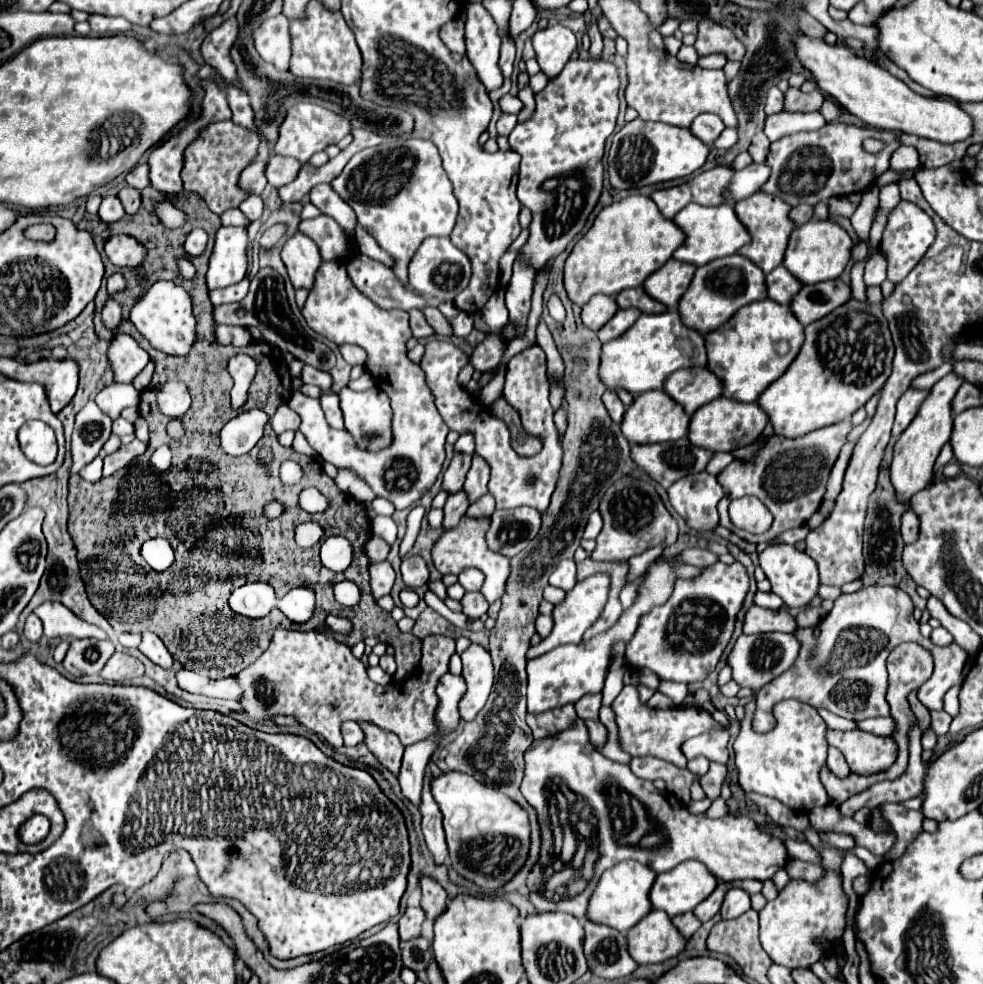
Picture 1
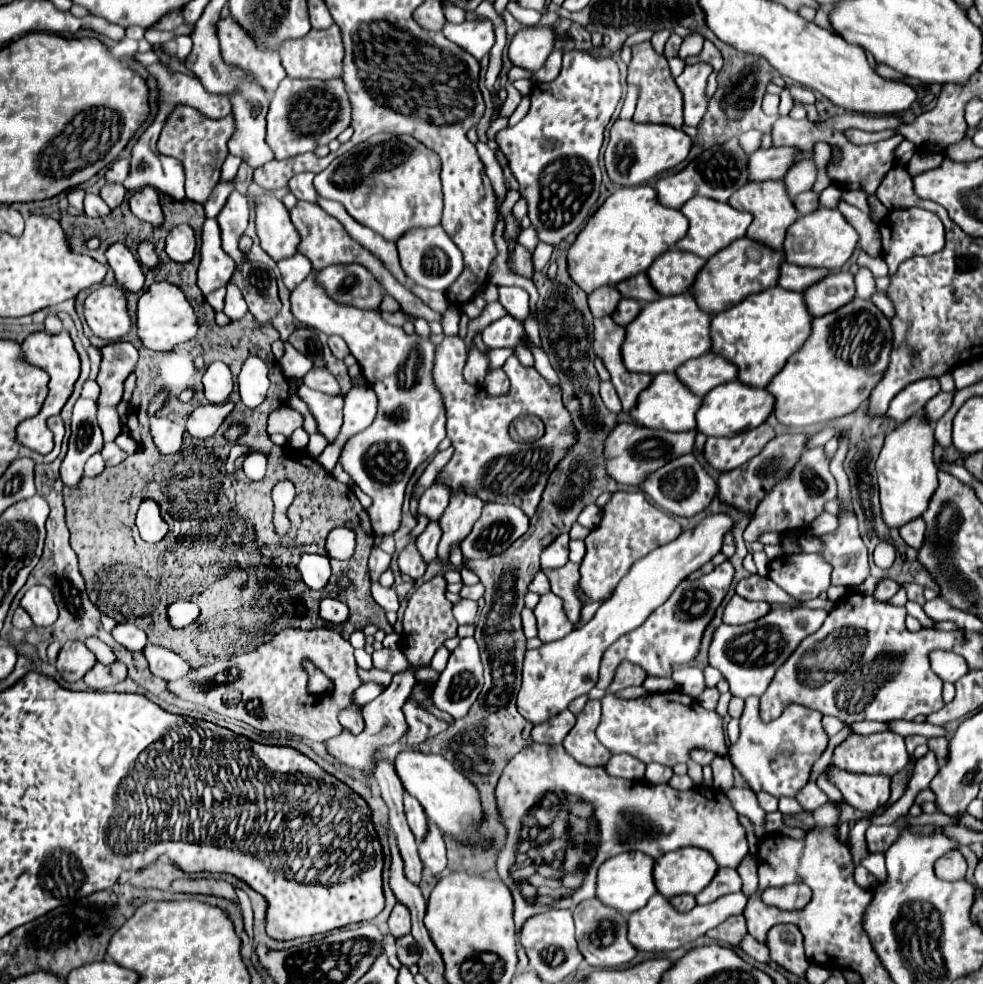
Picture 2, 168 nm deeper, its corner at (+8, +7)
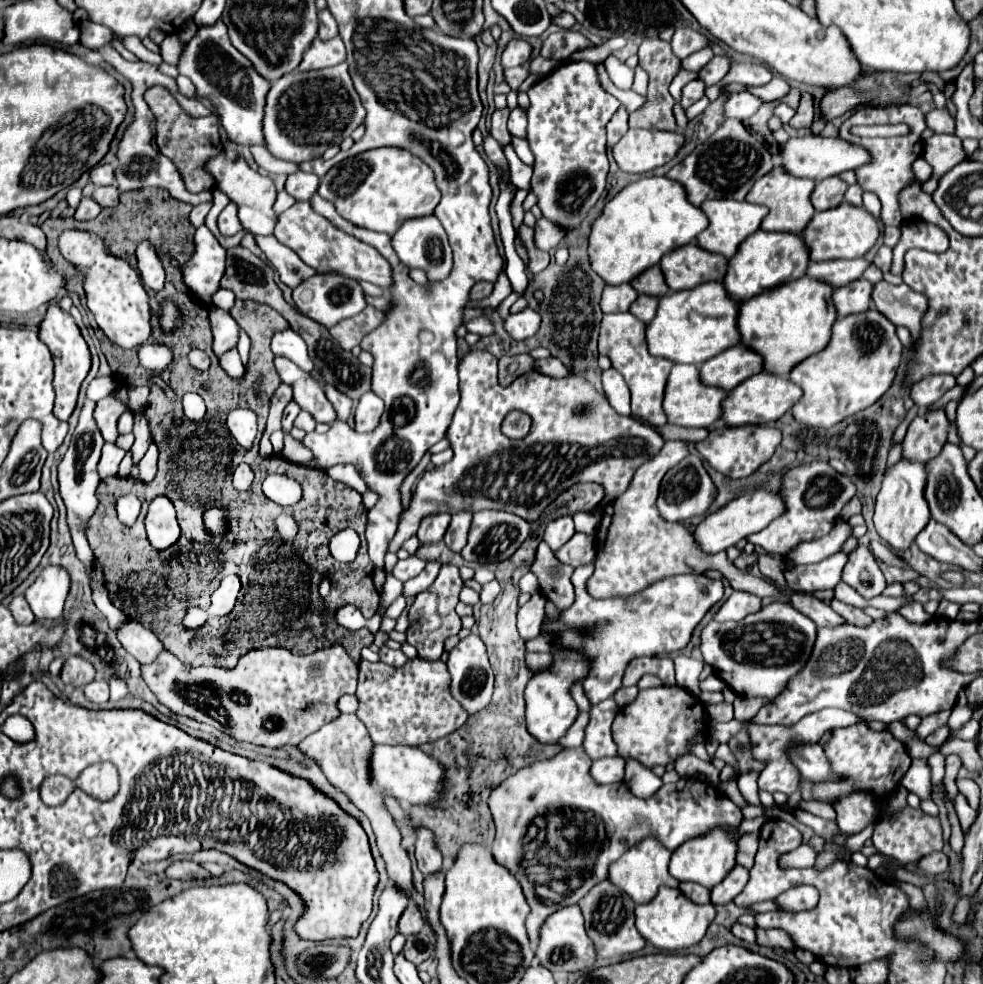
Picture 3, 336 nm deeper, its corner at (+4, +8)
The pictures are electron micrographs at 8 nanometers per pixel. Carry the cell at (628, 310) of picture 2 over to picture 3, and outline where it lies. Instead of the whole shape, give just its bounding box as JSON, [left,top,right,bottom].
[630,296,658,324]

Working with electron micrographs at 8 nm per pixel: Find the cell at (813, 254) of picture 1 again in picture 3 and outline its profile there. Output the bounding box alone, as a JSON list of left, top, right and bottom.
[802,202,880,262]

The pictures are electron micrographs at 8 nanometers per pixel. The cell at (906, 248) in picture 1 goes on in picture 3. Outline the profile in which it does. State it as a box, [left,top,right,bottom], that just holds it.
[892,220,948,274]

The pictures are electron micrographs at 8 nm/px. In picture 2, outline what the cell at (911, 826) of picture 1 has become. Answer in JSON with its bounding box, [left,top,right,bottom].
[828,767,890,813]

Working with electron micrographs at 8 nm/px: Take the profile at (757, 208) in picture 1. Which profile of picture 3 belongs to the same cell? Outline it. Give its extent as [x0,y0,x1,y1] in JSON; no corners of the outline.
[746,166,814,234]

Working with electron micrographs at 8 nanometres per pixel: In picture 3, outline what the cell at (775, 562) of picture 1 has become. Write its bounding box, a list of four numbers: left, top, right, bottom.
[784,552,848,592]

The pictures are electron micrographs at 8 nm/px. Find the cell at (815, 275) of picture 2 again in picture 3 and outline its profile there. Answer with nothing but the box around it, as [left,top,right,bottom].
[808,260,870,286]

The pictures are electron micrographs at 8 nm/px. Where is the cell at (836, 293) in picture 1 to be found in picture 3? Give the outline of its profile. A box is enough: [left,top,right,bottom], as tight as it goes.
[834,278,874,316]

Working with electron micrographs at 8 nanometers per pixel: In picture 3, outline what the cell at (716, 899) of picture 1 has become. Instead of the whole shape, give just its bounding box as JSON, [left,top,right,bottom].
[712,866,748,904]

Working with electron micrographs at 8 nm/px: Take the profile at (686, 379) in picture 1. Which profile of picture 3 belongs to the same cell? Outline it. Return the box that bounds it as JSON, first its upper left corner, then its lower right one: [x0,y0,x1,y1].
[700,344,762,392]

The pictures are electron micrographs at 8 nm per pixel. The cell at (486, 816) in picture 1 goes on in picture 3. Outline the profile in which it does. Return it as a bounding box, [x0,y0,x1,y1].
[370,744,444,804]

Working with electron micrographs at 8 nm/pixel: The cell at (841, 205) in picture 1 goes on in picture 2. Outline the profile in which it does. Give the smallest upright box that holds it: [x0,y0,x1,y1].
[842,189,868,213]

